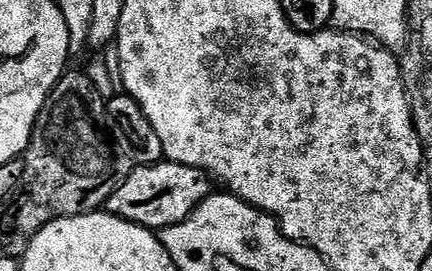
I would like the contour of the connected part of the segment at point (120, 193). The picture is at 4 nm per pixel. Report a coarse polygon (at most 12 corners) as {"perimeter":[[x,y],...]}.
{"perimeter":[[136,166],[107,214],[138,227],[185,221],[213,191],[207,172]]}

